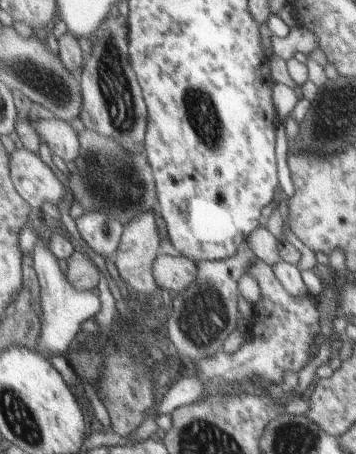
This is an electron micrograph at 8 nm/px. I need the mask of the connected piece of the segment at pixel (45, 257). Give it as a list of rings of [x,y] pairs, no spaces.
[[[40,241],[34,244],[34,255],[32,258],[35,274],[40,287],[40,305],[42,321],[40,331],[36,338],[35,351],[48,359],[51,354],[65,354],[70,348],[74,335],[80,330],[80,324],[84,320],[92,319],[100,310],[100,301],[94,294],[80,290],[68,284],[63,273],[58,269],[57,258],[49,251],[47,246]]]

